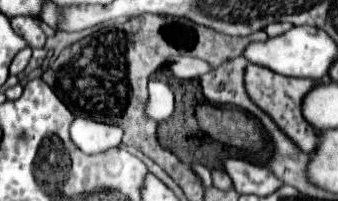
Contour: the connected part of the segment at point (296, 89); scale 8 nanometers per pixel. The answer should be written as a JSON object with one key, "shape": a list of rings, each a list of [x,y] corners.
{"shape":[[[249,63],[245,67],[245,77],[243,77],[243,83],[245,83],[245,91],[249,95],[249,99],[261,109],[265,111],[273,121],[275,125],[305,153],[313,153],[315,151],[315,145],[317,145],[317,131],[305,121],[305,117],[301,115],[301,101],[303,97],[317,85],[317,81],[313,79],[293,79],[293,77],[285,77],[285,75],[279,75],[279,73],[273,73],[271,69],[265,69],[261,65],[253,65]]]}

